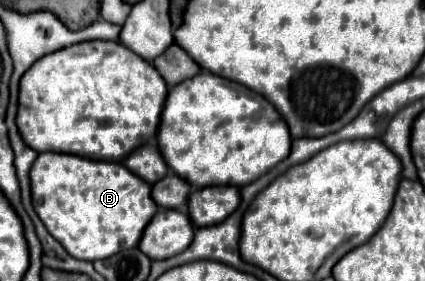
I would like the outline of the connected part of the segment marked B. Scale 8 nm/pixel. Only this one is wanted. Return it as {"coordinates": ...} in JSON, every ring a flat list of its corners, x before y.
{"coordinates":[[52,151,40,153,30,171,30,185,34,209,46,225,48,233,58,239,72,257,84,261,108,259,110,255,126,251,128,247,136,247,140,235,144,233,144,227,150,223,152,215,158,209,156,201,152,199,152,185,144,183,144,179,138,175,132,175,132,171,128,171,122,163,92,161,86,157]]}

